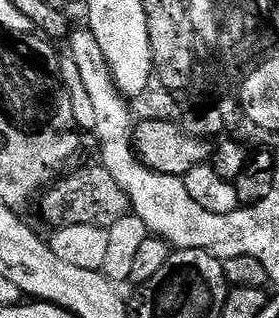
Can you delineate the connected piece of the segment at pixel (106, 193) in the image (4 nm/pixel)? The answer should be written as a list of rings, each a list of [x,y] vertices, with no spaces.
[[[95,164],[88,170],[79,170],[72,178],[63,176],[42,195],[43,218],[51,228],[64,226],[101,226],[109,228],[129,213],[127,193],[113,180],[111,173]]]

